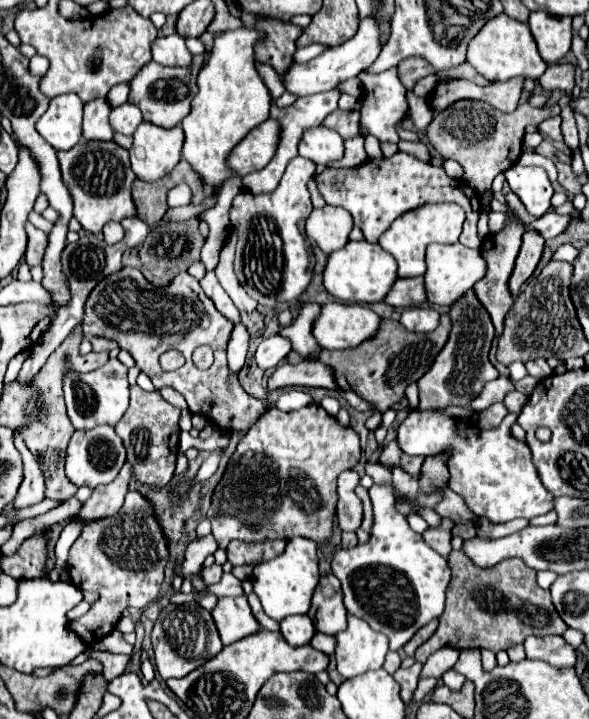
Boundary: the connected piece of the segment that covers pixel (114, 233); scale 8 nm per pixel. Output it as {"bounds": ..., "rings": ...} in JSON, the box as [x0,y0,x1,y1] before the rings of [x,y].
{"bounds":[102,222,124,244],"rings":[[[108,222],[108,224],[104,226],[102,234],[104,234],[104,240],[106,240],[108,244],[118,244],[118,242],[124,238],[124,228],[120,226],[120,222]]]}

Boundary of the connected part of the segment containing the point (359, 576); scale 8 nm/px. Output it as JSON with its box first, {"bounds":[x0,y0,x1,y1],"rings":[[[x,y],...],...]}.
{"bounds":[332,484,450,650],"rings":[[[374,484],[370,488],[370,498],[374,504],[374,524],[370,530],[370,540],[366,544],[356,544],[354,548],[342,548],[334,554],[332,574],[342,582],[344,606],[348,614],[366,620],[376,632],[382,632],[390,640],[390,650],[402,648],[424,624],[438,618],[444,610],[446,586],[450,582],[450,566],[444,556],[426,546],[420,534],[416,534],[406,518],[396,510],[392,490],[388,486]]]}

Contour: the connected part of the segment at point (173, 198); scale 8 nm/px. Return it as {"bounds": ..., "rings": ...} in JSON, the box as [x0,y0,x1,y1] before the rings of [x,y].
{"bounds":[168,184,192,208],"rings":[[[180,184],[176,188],[170,190],[168,194],[168,206],[174,208],[174,206],[188,206],[192,202],[192,190],[186,186],[186,184]]]}

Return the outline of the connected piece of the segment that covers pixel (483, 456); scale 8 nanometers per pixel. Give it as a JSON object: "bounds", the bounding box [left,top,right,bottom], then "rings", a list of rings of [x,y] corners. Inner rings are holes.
{"bounds":[396,410,554,524],"rings":[[[410,410],[406,420],[398,426],[396,442],[408,456],[436,456],[450,454],[450,490],[460,494],[466,506],[492,524],[508,522],[514,518],[534,518],[552,510],[554,496],[542,486],[536,466],[532,464],[530,448],[516,440],[510,426],[516,422],[514,414],[508,414],[498,428],[480,430],[474,424],[466,428],[458,426],[458,420],[442,410]]]}

